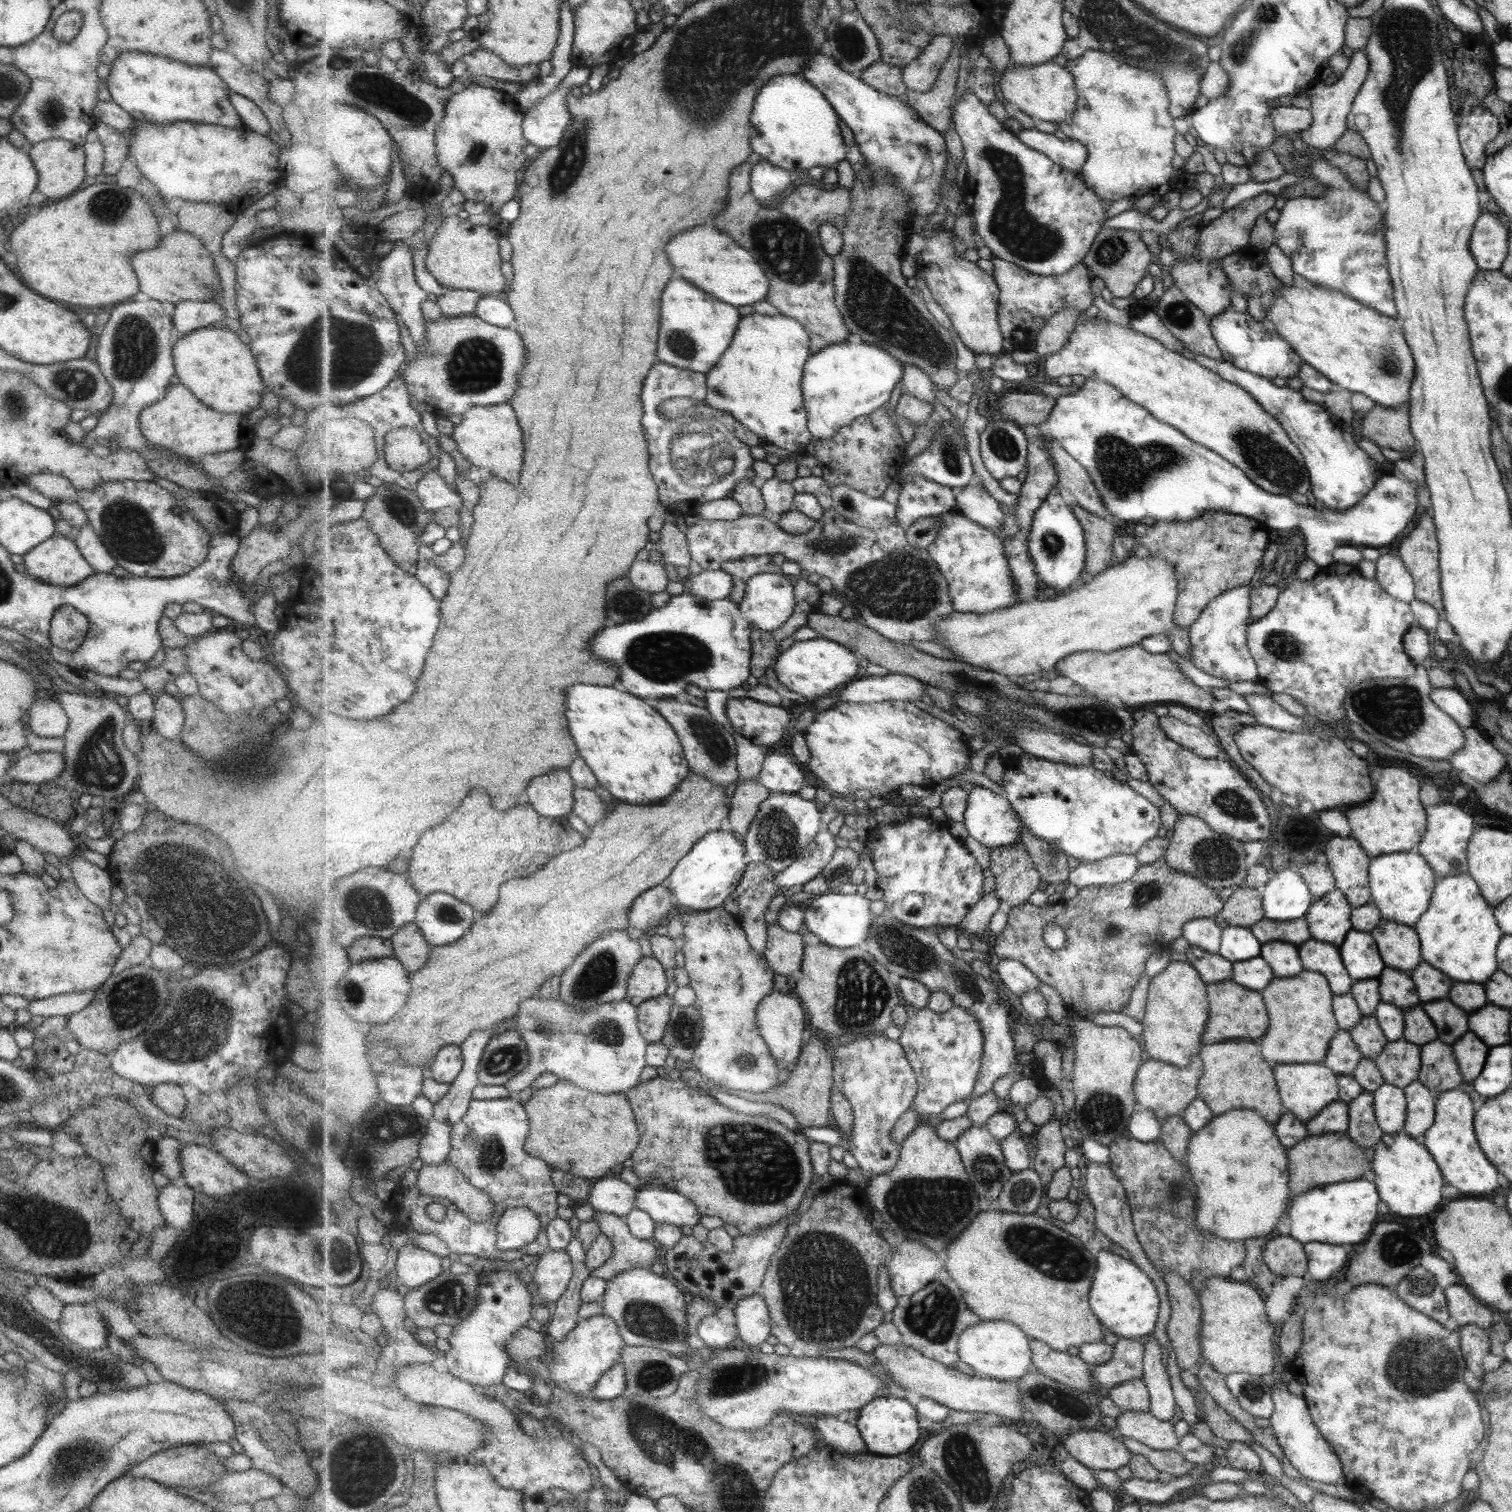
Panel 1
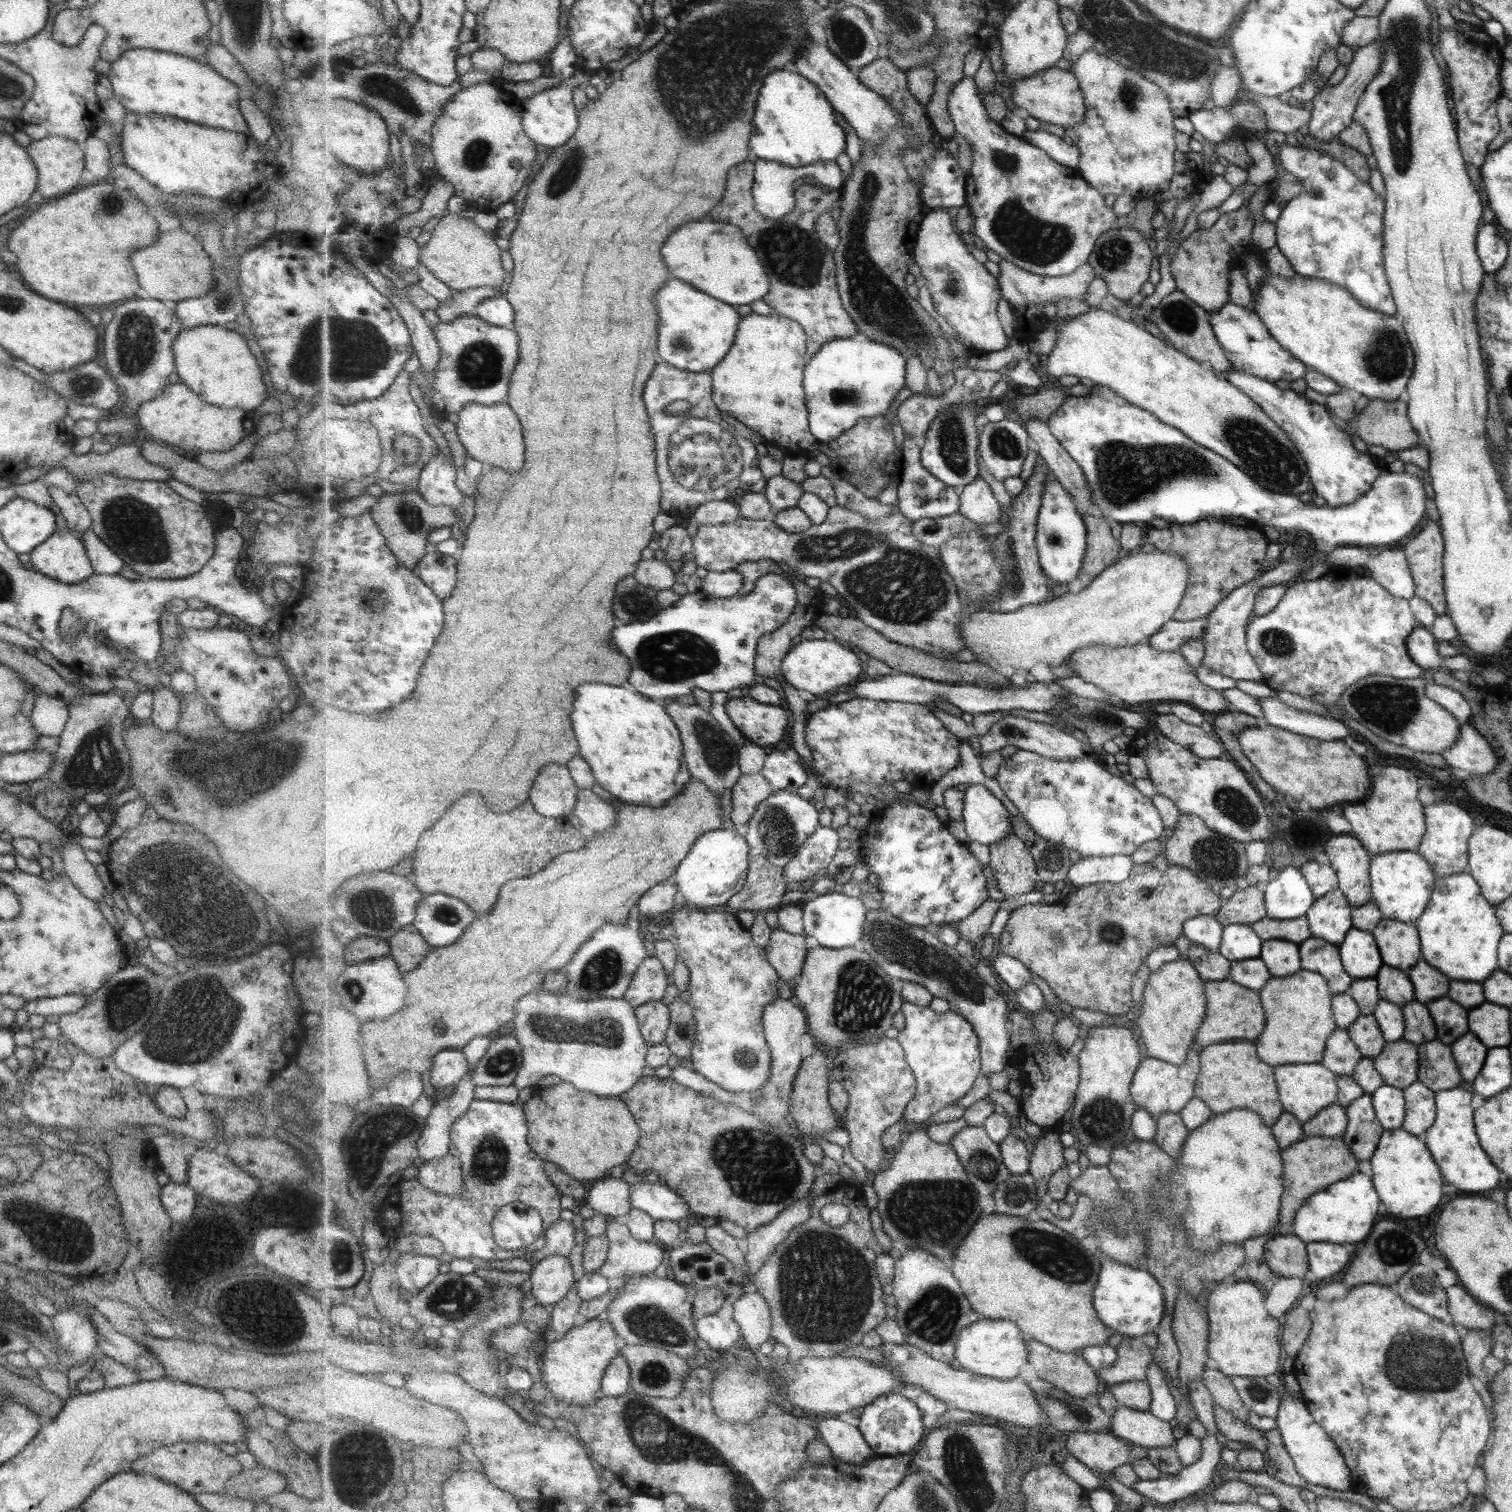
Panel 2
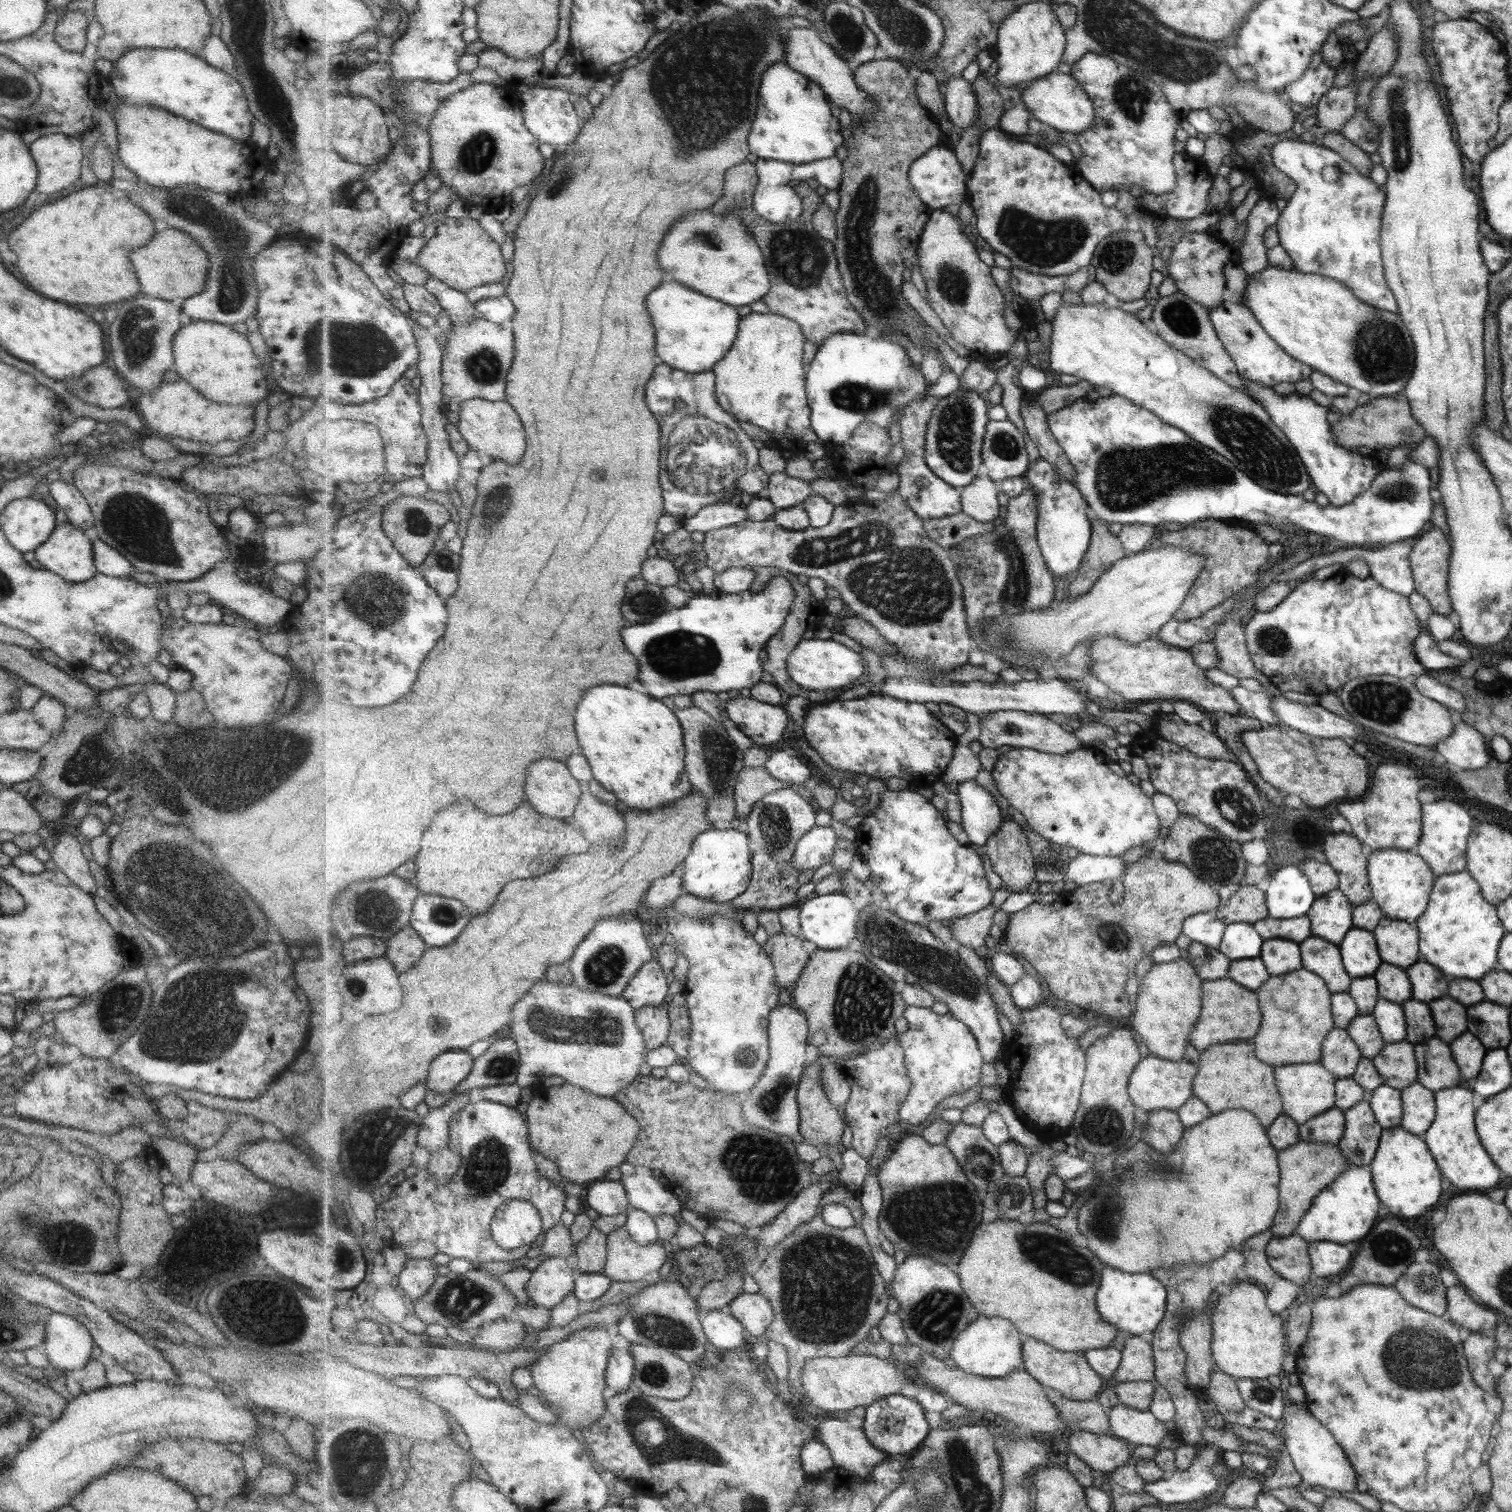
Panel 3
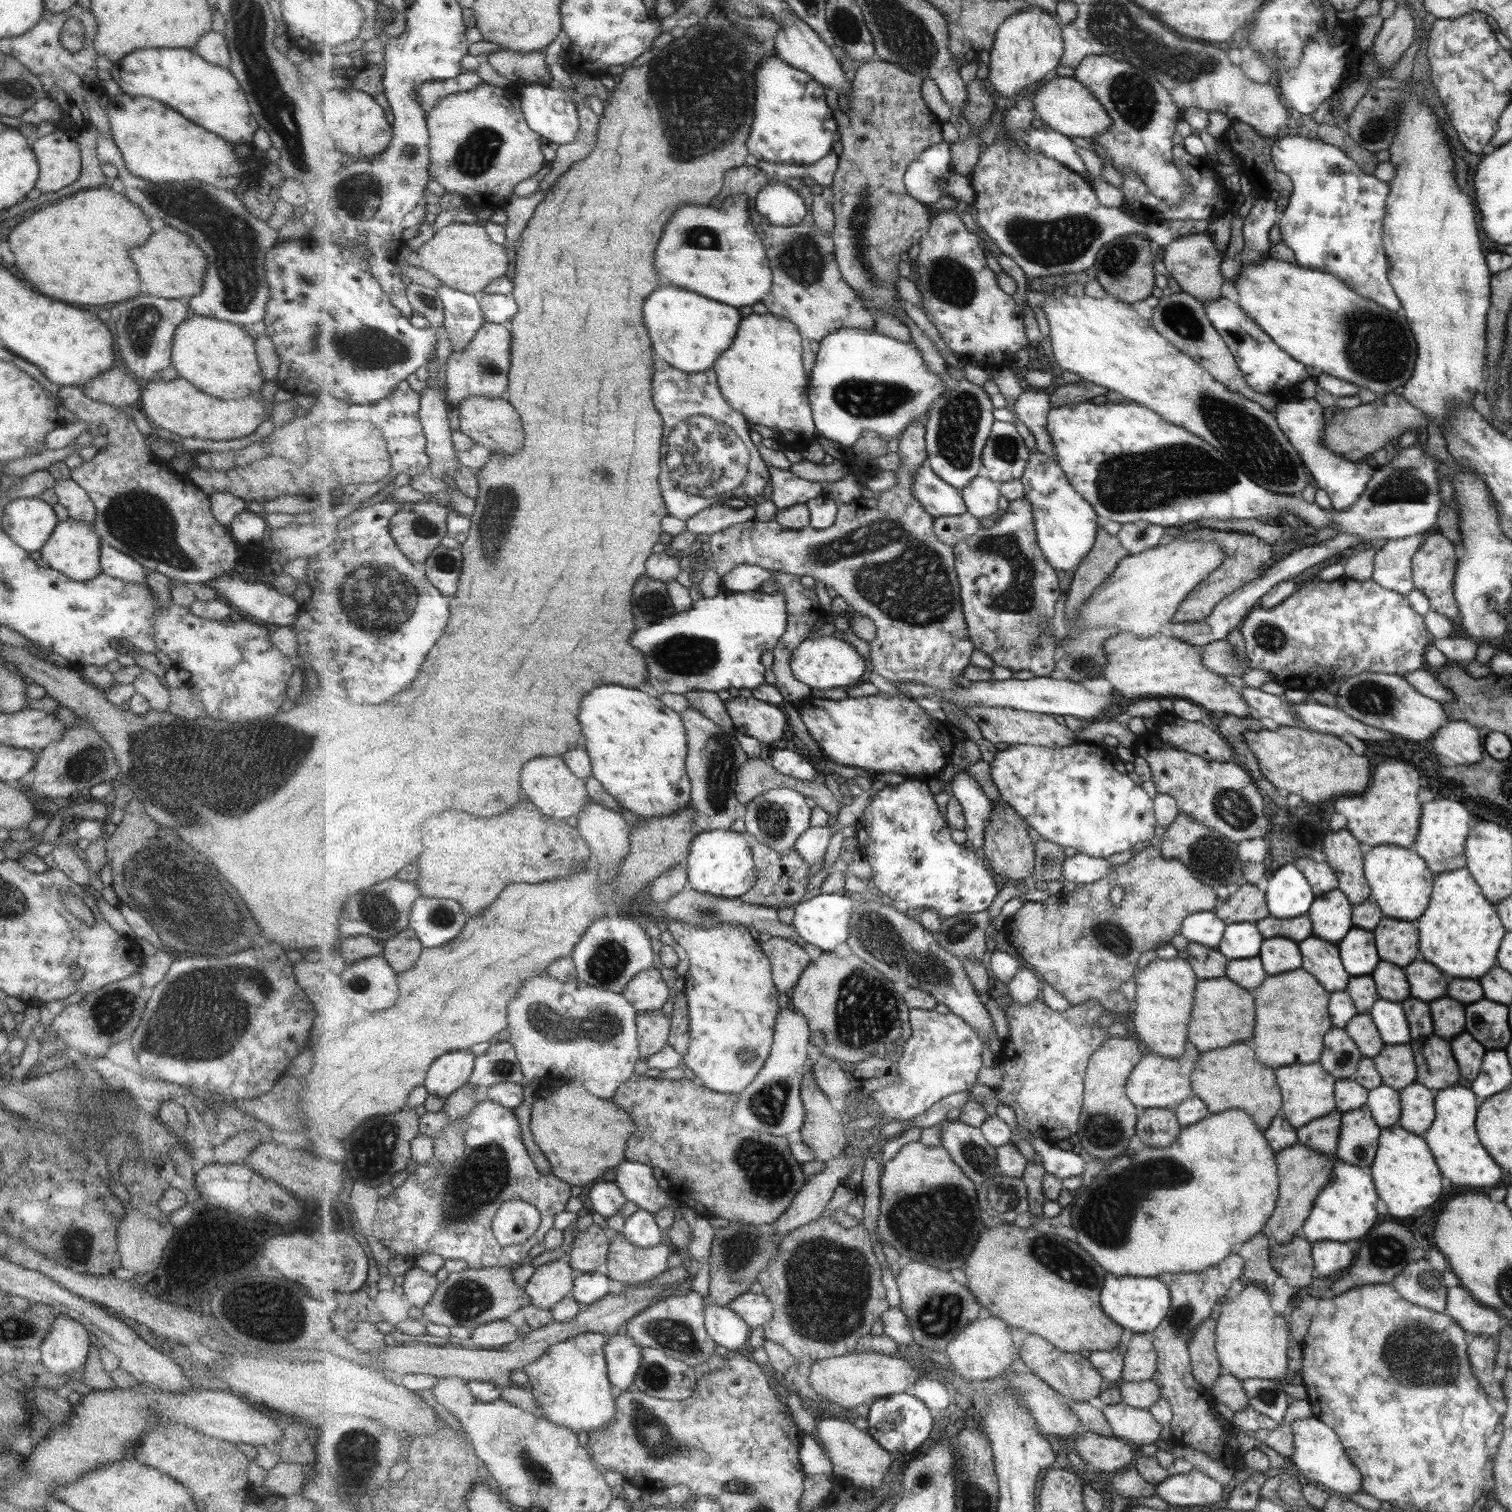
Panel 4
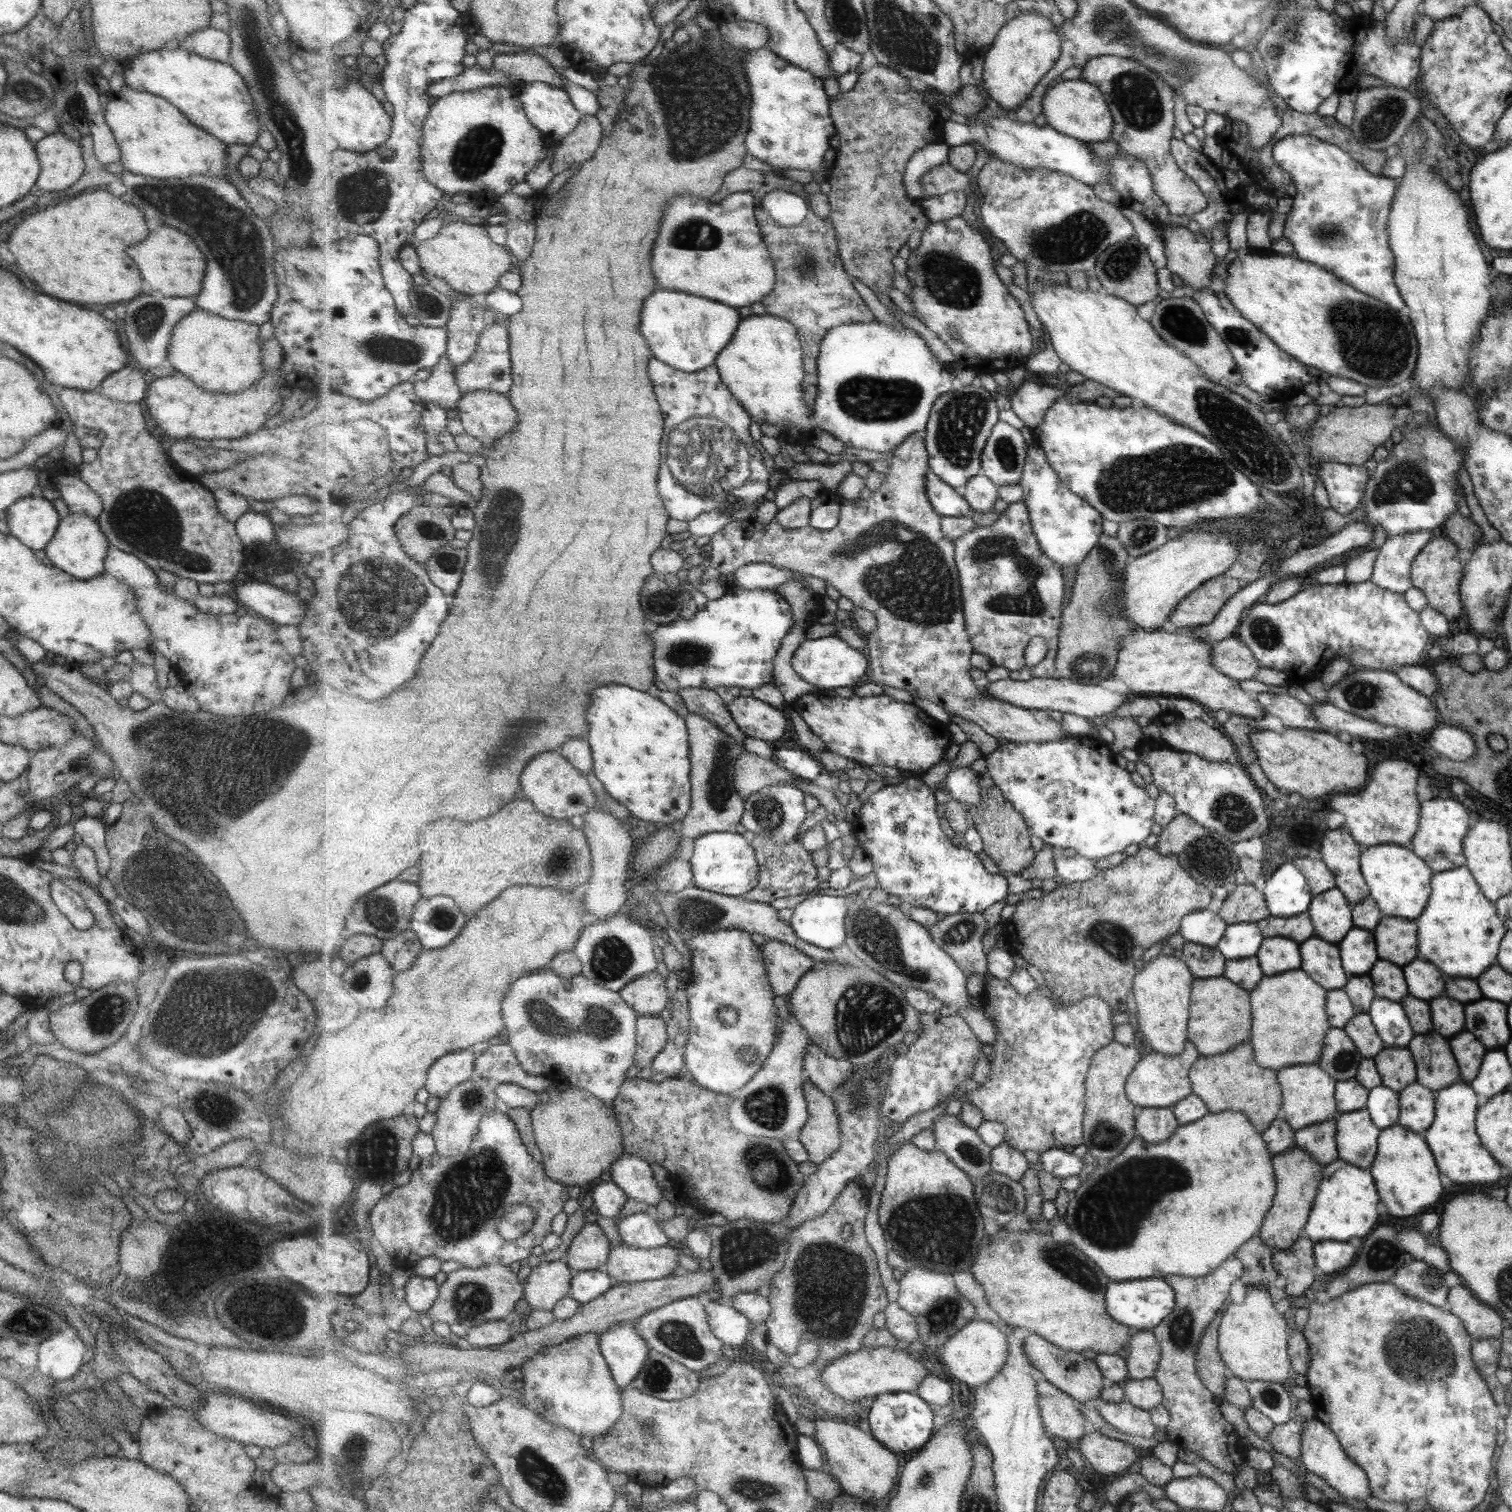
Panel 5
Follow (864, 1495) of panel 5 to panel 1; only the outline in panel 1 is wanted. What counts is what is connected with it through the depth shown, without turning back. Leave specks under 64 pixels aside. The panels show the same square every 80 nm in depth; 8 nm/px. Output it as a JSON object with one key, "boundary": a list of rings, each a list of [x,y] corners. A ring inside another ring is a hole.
{"boundary":[[[825,1415],[821,1420],[817,1420],[816,1429],[823,1437],[822,1442],[841,1454],[857,1456],[870,1453],[857,1425],[851,1426],[833,1416]]]}

